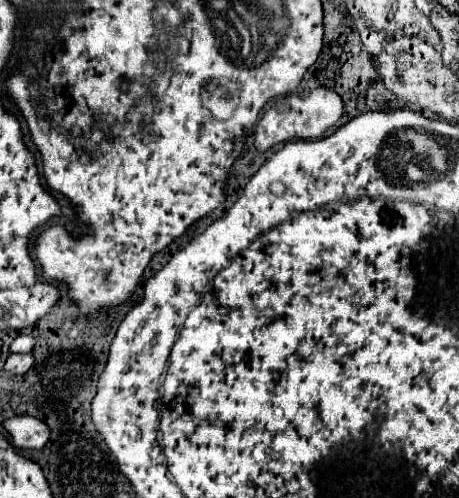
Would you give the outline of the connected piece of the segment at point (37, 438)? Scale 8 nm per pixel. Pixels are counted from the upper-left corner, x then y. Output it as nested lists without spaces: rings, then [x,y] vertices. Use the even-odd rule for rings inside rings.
[[[14,416],[4,420],[6,432],[10,432],[16,448],[40,450],[48,442],[48,426],[34,416]]]

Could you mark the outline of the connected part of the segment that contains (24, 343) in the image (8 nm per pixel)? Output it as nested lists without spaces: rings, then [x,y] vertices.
[[[20,334],[12,346],[10,346],[10,352],[30,352],[34,348],[34,338],[32,336],[26,336],[26,334]]]

